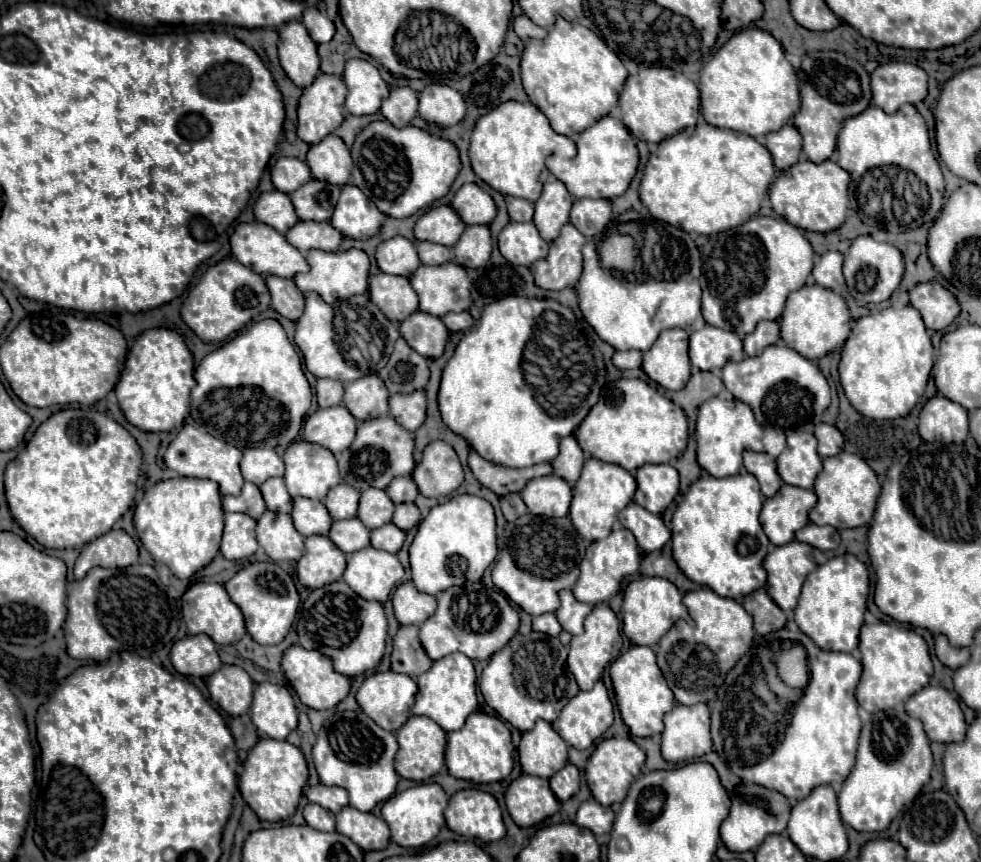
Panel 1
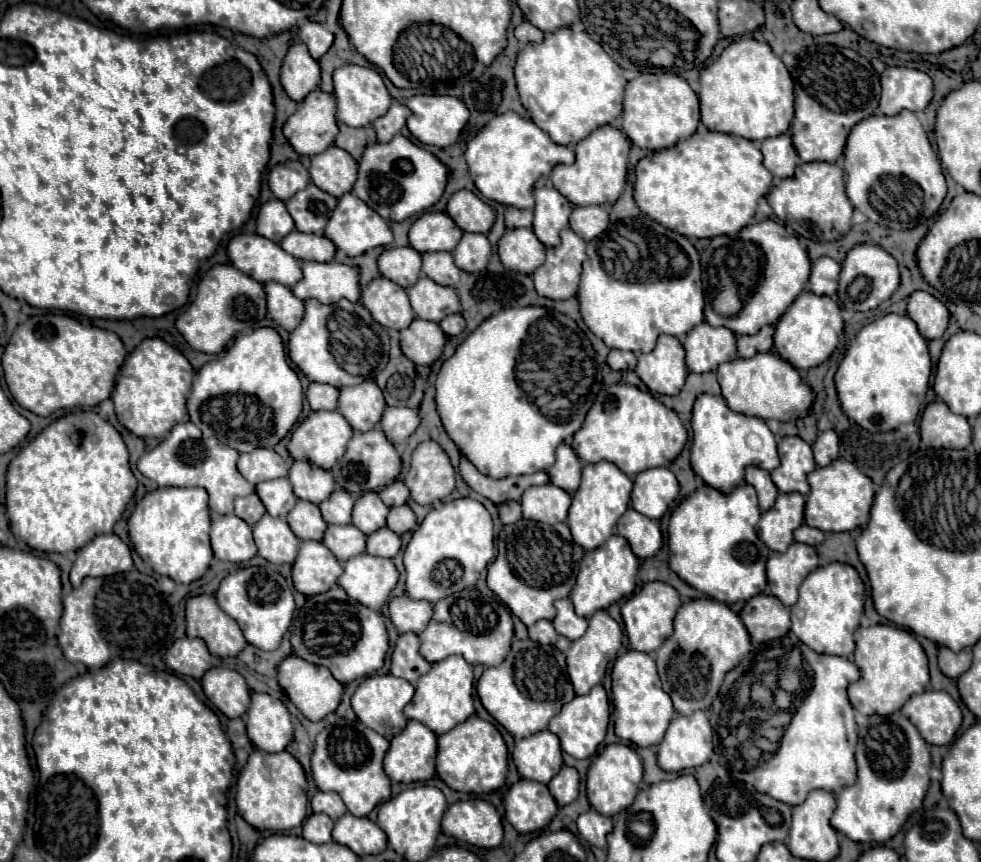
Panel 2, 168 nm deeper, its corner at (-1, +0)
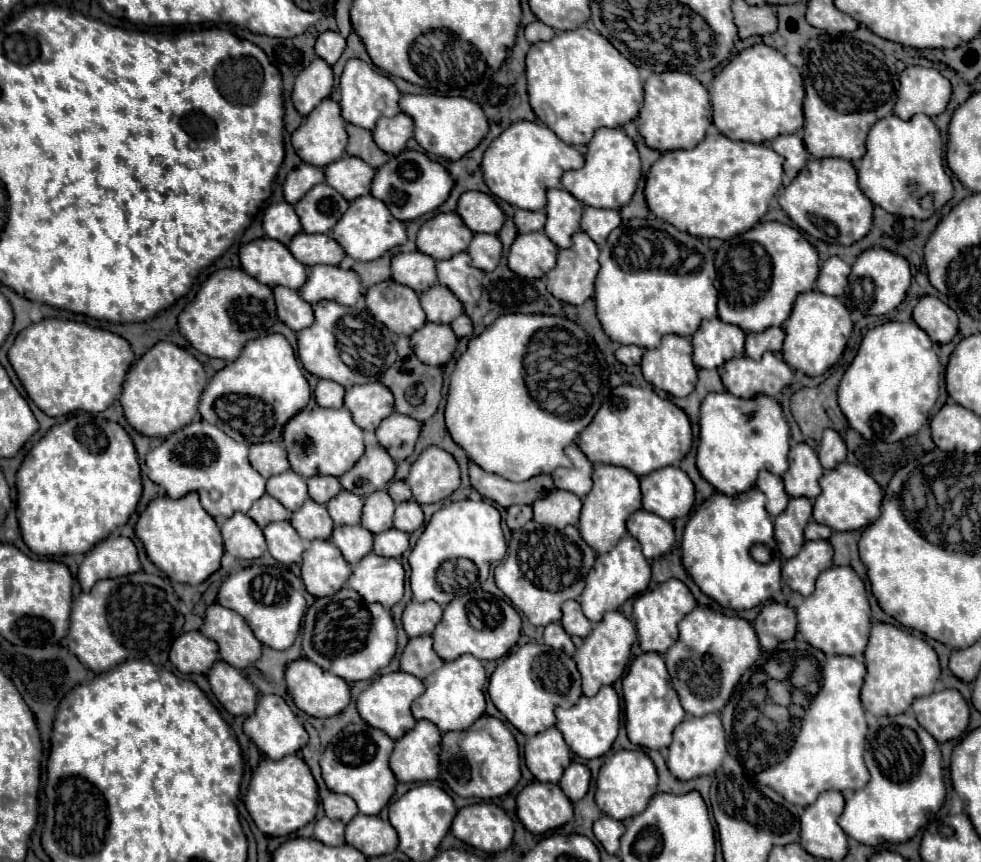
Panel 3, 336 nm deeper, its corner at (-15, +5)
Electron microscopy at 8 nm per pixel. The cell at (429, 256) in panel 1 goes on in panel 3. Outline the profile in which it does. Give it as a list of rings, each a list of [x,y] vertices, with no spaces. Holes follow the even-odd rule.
[[[460,252],[450,260],[436,262],[438,282],[444,284],[464,306],[478,304],[482,294],[482,276],[484,272],[470,264],[470,256]]]

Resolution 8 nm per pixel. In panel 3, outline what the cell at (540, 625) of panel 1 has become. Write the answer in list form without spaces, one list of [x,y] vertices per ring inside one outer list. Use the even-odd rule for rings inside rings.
[[[552,622],[552,624],[546,626],[544,644],[548,644],[550,648],[556,648],[556,650],[562,650],[568,656],[572,656],[574,650],[576,650],[576,646],[572,644],[570,636],[564,632],[564,628],[558,622]]]

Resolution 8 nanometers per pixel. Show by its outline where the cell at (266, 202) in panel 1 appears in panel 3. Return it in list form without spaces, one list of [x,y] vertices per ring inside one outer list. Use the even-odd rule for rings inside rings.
[[[288,202],[270,204],[264,212],[262,228],[264,228],[268,238],[280,240],[284,246],[288,246],[290,240],[302,230],[298,216]]]

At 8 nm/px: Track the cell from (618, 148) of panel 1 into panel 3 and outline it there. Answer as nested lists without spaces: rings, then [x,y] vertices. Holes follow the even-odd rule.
[[[598,128],[588,144],[586,164],[580,170],[564,172],[562,186],[564,190],[572,192],[572,196],[576,196],[576,200],[580,200],[584,206],[620,210],[630,202],[636,184],[640,180],[640,174],[642,174],[642,166],[640,166],[638,150],[634,142],[624,134],[624,130]]]

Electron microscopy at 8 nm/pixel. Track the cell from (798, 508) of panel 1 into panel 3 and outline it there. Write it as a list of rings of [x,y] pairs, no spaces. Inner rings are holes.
[[[790,498],[788,508],[774,518],[774,538],[782,558],[792,558],[804,544],[804,528],[812,518],[812,502],[808,498]]]

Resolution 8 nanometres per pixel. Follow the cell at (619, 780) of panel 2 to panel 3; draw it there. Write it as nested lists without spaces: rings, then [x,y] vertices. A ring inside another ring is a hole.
[[[620,750],[608,758],[608,762],[600,768],[596,780],[596,804],[602,814],[612,816],[614,820],[626,820],[640,814],[650,798],[656,794],[656,768],[652,760],[642,750]]]

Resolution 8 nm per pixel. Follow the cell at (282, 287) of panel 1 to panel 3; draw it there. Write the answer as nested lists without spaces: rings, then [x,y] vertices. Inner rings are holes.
[[[276,286],[274,288],[274,302],[276,302],[276,314],[278,318],[294,332],[300,332],[302,328],[308,328],[314,322],[314,312],[308,302],[300,298],[296,290]]]

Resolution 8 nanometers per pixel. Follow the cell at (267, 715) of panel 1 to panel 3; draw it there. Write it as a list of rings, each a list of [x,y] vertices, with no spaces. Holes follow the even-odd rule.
[[[260,696],[256,704],[256,712],[244,720],[244,734],[258,746],[258,750],[270,758],[270,760],[280,760],[284,756],[300,752],[300,748],[308,742],[308,732],[304,726],[298,722],[290,706],[280,698],[280,696]]]

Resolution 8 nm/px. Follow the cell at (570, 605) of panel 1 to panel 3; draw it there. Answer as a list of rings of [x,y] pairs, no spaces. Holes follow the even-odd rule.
[[[568,600],[562,604],[560,624],[570,636],[580,636],[580,638],[586,638],[588,632],[592,630],[592,622],[582,614],[582,608],[576,600]]]

